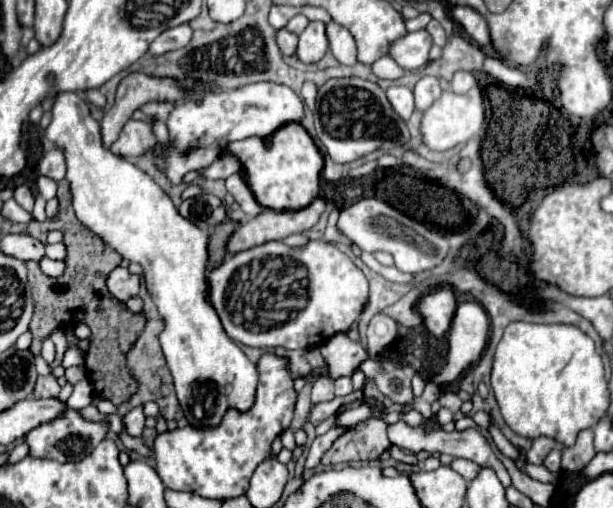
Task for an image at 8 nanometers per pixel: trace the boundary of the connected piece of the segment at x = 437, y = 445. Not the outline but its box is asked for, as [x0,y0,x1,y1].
[387,420,511,488]

